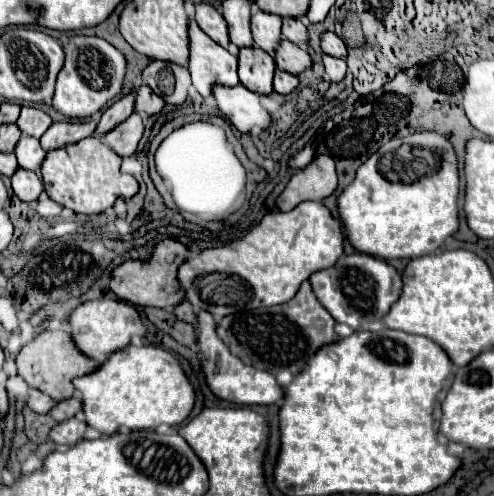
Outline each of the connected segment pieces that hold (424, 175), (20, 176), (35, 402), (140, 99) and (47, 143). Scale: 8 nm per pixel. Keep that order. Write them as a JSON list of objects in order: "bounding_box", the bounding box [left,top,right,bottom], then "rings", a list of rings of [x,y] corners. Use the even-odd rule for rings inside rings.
[{"bounding_box":[338,132,460,260],"rings":[[[416,132],[406,138],[392,138],[376,154],[372,154],[356,172],[356,178],[338,196],[340,220],[344,222],[344,234],[352,246],[364,254],[394,260],[394,258],[420,258],[434,254],[446,238],[460,228],[460,172],[458,154],[452,142],[438,132]]]},{"bounding_box":[12,168,44,202],"rings":[[[18,168],[18,172],[12,176],[12,188],[22,202],[36,202],[44,192],[42,178],[36,172],[24,168]]]},{"bounding_box":[28,390,56,414],"rings":[[[30,390],[30,402],[28,402],[28,406],[34,412],[38,412],[38,414],[48,414],[56,406],[56,400],[52,400],[50,396],[46,396],[40,390]]]},{"bounding_box":[134,84,164,116],"rings":[[[142,84],[136,90],[136,100],[134,100],[134,110],[136,112],[144,112],[148,116],[154,116],[162,108],[164,108],[164,100],[158,94],[154,94],[146,84]]]},{"bounding_box":[40,120,96,152],"rings":[[[84,120],[84,122],[54,122],[48,132],[40,138],[40,144],[46,152],[64,148],[68,144],[76,144],[88,136],[92,136],[96,130],[94,120]]]}]

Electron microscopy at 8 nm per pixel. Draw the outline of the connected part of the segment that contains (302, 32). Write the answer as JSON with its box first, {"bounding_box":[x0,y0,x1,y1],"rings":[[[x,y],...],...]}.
{"bounding_box":[284,18,308,46],"rings":[[[284,18],[284,36],[300,46],[308,46],[308,30],[298,18]]]}

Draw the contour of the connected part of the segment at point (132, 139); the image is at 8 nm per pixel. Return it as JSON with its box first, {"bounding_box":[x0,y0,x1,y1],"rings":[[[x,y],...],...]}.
{"bounding_box":[102,114,144,156],"rings":[[[132,114],[126,122],[108,132],[108,136],[102,136],[102,140],[120,156],[132,156],[136,154],[142,134],[144,134],[144,120],[138,114]]]}

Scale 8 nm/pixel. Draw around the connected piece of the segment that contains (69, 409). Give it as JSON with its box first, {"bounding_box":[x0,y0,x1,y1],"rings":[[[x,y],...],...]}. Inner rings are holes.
{"bounding_box":[50,396,82,422],"rings":[[[74,396],[74,398],[70,398],[70,400],[58,402],[58,406],[50,412],[50,416],[52,416],[54,420],[58,420],[58,422],[64,422],[64,420],[72,418],[72,416],[74,416],[76,412],[80,412],[80,410],[82,410],[80,396]]]}

